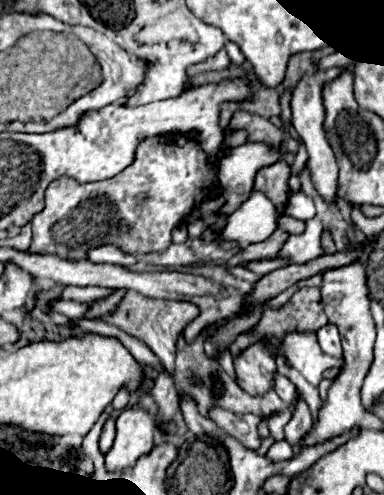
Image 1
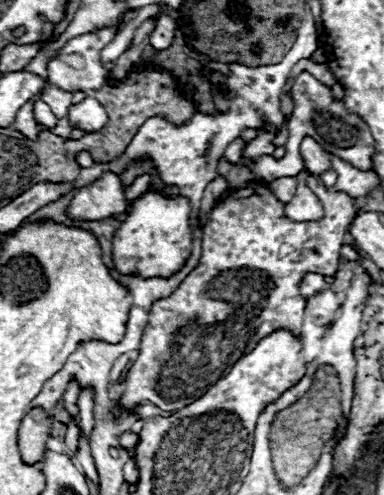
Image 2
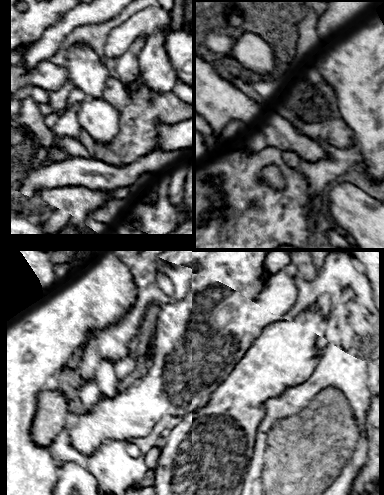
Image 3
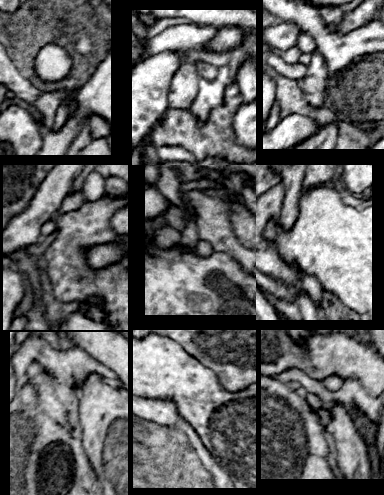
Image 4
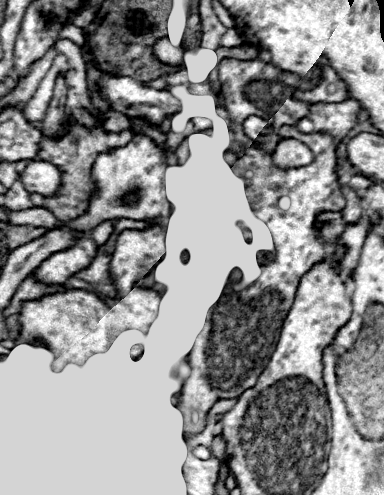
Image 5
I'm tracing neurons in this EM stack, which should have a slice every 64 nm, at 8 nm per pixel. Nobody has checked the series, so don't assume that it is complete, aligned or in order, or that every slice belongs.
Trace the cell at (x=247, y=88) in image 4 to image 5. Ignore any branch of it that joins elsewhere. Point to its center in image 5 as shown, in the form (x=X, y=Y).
(x=24, y=145)

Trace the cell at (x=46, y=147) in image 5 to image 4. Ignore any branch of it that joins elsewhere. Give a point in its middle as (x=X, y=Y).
(x=214, y=137)

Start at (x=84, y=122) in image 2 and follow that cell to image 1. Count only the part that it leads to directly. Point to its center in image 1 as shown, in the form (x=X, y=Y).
(x=255, y=367)

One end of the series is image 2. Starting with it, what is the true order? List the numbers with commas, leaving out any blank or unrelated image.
2, 5, 3, 4, 1

